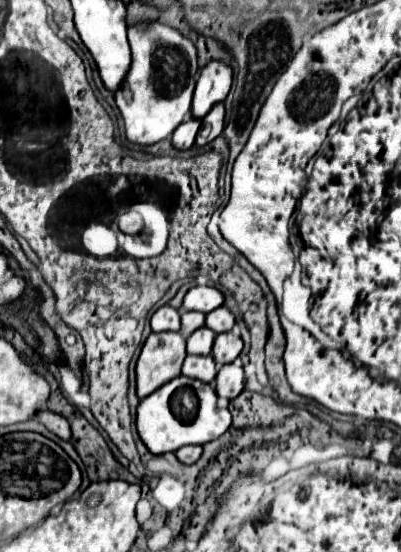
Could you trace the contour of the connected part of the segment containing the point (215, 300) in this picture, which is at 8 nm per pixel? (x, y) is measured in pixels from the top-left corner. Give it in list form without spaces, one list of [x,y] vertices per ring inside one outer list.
[[[194,286],[186,292],[186,296],[182,300],[182,308],[208,314],[210,310],[222,306],[222,302],[224,302],[224,298],[222,298],[222,292],[218,288],[214,288],[214,286]]]

